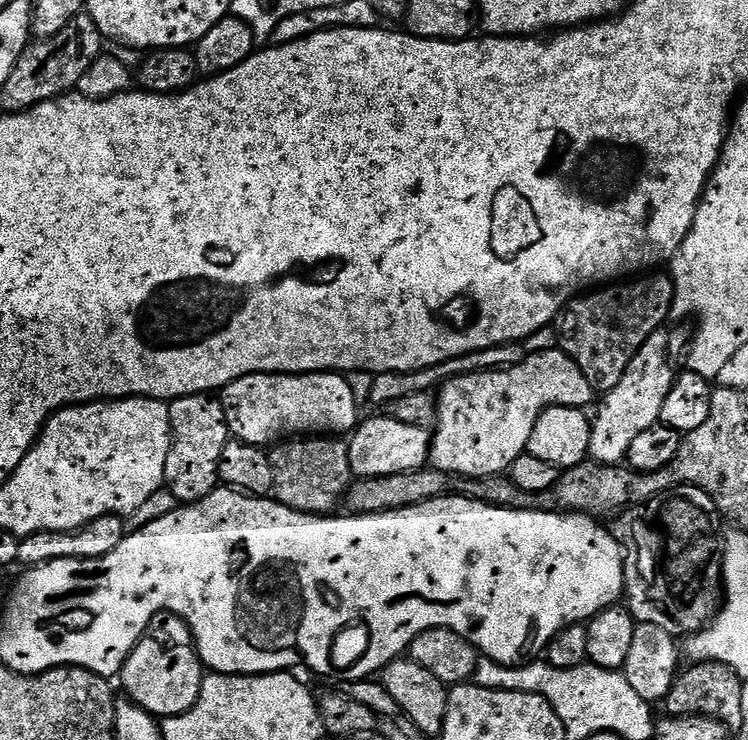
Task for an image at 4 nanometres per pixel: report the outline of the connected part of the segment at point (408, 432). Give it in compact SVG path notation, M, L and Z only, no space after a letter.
M387 414L361 419L348 440L352 475L356 478L389 476L403 472L415 472L429 463L432 436L426 429L408 426L405 422L392 419Z

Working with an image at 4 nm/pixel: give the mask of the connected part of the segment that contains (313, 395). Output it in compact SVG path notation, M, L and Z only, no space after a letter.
M255 372L227 384L222 403L229 433L247 444L275 446L293 438L340 438L358 424L354 393L345 377L335 372Z

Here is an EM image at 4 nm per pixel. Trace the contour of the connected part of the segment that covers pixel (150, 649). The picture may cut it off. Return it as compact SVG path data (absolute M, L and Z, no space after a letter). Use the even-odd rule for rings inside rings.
M145 638L139 640L134 650L124 659L124 668L121 670L118 683L124 687L123 695L132 703L137 704L142 710L157 718L180 716L186 710L190 710L198 702L202 682L206 675L206 669L195 649L184 644L167 644L164 640L151 640Z

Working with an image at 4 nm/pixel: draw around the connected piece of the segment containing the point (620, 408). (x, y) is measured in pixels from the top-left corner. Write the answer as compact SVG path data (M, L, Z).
M665 326L654 330L650 338L638 350L634 362L626 366L626 374L622 374L622 382L608 392L603 393L604 405L600 413L594 416L592 437L590 438L589 457L597 464L623 465L628 458L630 442L642 434L642 430L650 430L650 426L660 423L662 402L666 402L666 394L674 386L678 375L676 363L681 363L686 352L686 340L676 332L671 332L671 327Z

